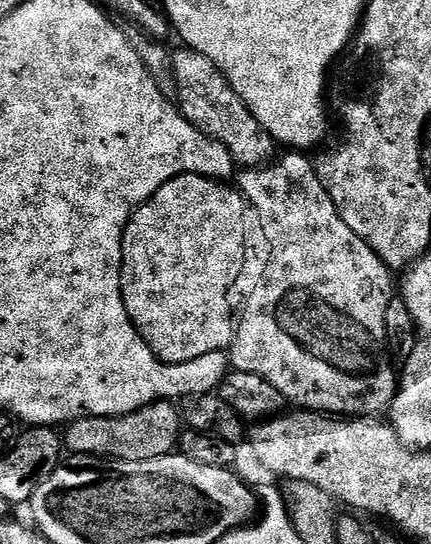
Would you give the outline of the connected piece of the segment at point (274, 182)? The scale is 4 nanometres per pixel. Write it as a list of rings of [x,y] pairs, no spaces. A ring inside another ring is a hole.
[[[286,153],[282,160],[279,158],[273,165],[252,167],[237,172],[238,190],[254,206],[256,213],[260,213],[260,225],[264,229],[264,237],[270,246],[270,263],[266,267],[266,277],[262,286],[250,299],[246,312],[242,314],[242,321],[238,324],[238,334],[234,336],[234,342],[228,354],[233,370],[256,373],[264,377],[269,383],[276,385],[276,389],[280,389],[288,401],[294,402],[295,399],[299,408],[309,409],[315,413],[329,413],[334,417],[378,417],[381,416],[381,411],[383,414],[389,408],[390,402],[398,394],[400,382],[399,372],[396,367],[394,371],[393,365],[390,364],[391,356],[388,354],[386,341],[386,314],[392,298],[392,292],[390,292],[392,272],[390,268],[383,265],[380,257],[367,243],[360,241],[360,237],[356,237],[356,233],[352,233],[352,229],[344,225],[336,205],[332,205],[332,197],[328,197],[320,177],[314,172],[313,162],[306,158],[307,156],[302,153]]]

